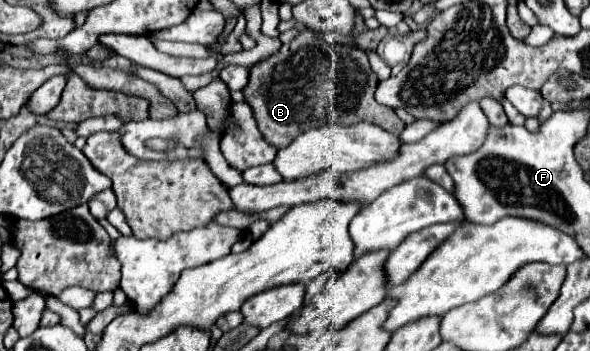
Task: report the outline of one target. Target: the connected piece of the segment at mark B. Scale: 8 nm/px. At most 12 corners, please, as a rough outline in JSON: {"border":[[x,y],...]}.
{"border":[[313,31],[249,69],[265,141],[325,123],[405,123],[375,101],[367,53]]}

